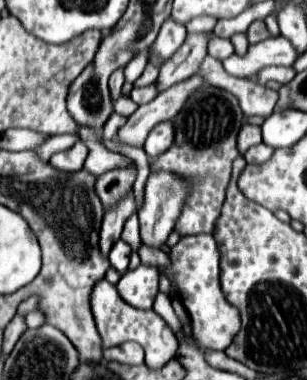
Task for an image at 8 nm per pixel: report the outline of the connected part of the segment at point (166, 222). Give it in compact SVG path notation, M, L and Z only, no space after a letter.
M151 173L145 185L145 201L143 207L137 211L139 221L141 221L141 241L153 249L161 249L167 243L167 237L173 231L175 219L181 213L185 195L187 195L187 183L181 183L181 179L173 173Z

